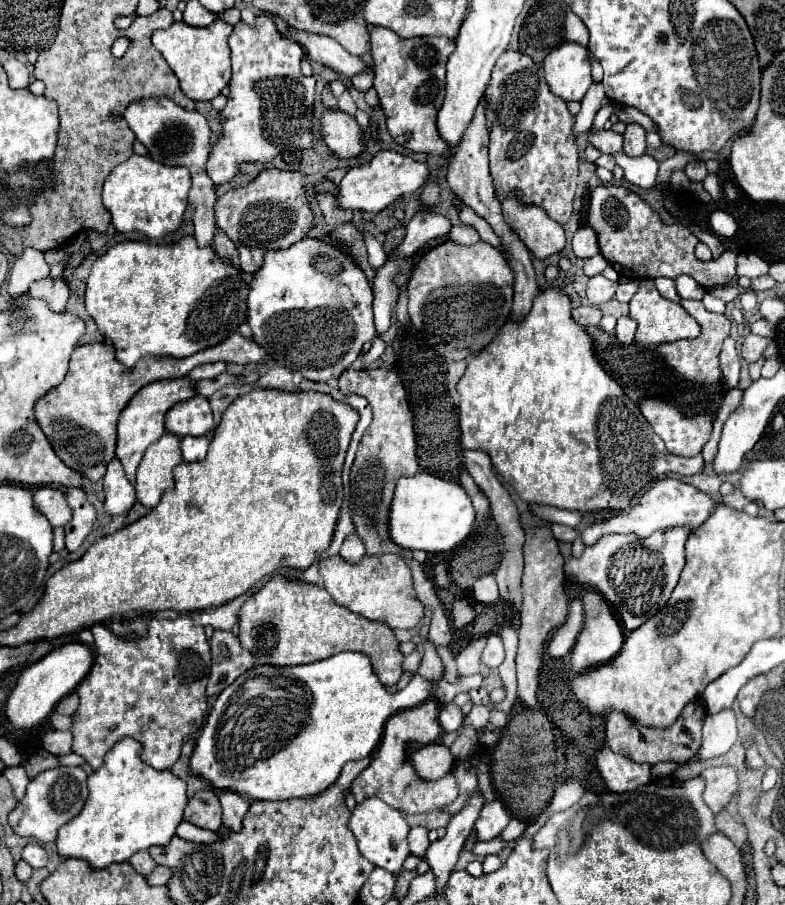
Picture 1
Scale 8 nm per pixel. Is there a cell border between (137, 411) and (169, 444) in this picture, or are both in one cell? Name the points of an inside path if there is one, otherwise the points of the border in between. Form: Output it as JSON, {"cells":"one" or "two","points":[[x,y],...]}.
{"cells":"two","points":[[134,486],[136,483],[136,472],[145,451],[151,445],[157,443],[166,432]]}

